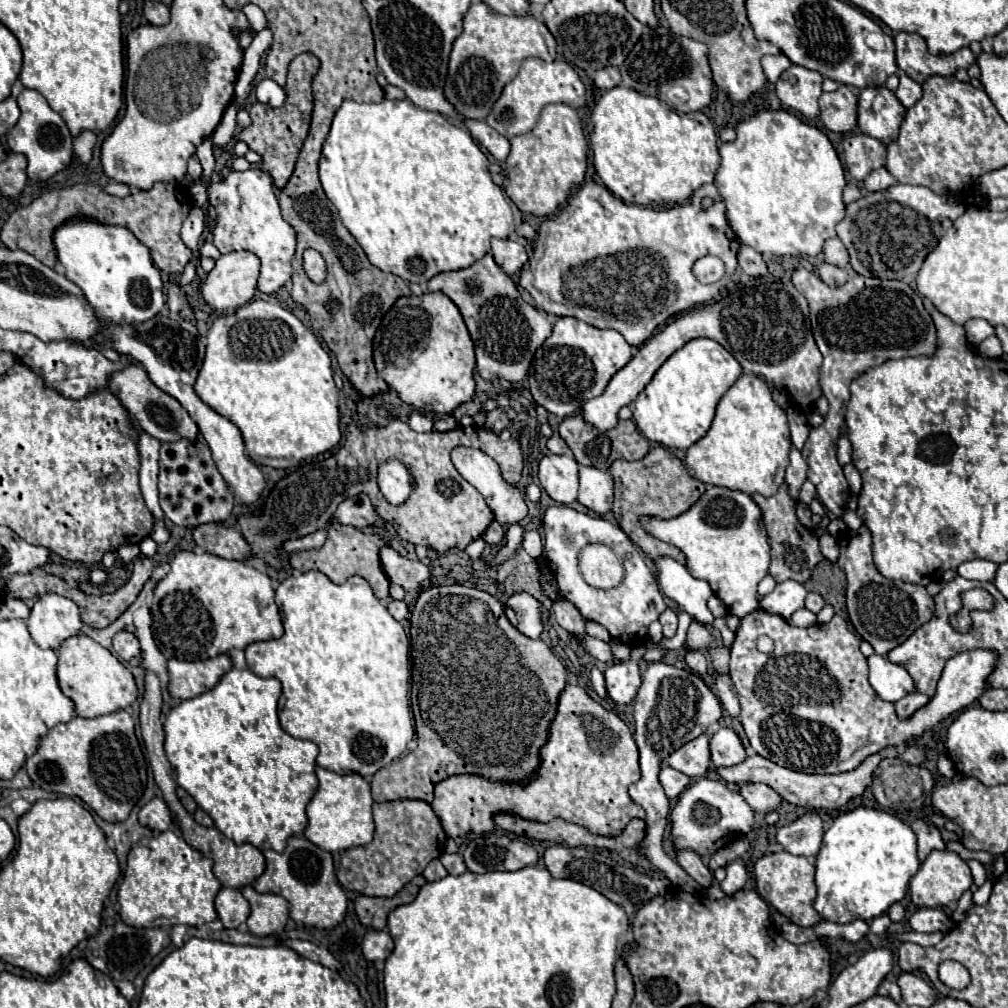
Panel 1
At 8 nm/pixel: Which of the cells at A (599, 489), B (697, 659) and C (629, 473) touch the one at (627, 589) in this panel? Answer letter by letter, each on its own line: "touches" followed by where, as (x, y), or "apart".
A: touches (595, 514)
B: apart
C: touches (623, 531)

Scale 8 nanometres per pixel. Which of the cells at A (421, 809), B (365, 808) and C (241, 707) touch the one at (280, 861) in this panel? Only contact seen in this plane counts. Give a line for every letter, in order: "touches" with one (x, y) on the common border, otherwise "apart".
A: touches (339, 881)
B: touches (316, 844)
C: touches (285, 845)

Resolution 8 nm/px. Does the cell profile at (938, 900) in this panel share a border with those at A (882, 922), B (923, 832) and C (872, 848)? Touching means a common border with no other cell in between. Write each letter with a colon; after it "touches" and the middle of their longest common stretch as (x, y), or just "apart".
A: apart
B: touches (931, 851)
C: touches (911, 878)

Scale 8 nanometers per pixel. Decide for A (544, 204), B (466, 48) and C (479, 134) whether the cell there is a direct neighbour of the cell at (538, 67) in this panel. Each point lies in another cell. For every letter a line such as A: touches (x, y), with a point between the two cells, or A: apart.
A: touches (540, 114)
B: touches (515, 76)
C: touches (496, 130)

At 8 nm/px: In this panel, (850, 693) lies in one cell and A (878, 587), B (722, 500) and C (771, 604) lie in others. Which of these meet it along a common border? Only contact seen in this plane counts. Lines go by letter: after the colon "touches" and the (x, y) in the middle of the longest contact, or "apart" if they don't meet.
A: touches (853, 630)
B: touches (750, 613)
C: touches (772, 613)

